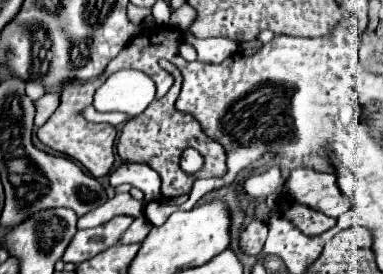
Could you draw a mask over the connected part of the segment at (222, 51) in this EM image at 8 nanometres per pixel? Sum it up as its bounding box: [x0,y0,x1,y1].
[185,31,237,63]

